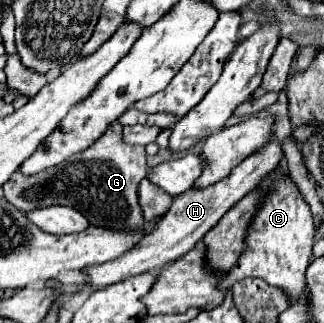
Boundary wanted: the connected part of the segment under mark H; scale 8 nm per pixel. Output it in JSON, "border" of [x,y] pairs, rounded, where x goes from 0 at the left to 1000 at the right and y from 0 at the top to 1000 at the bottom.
{"border":[[[858,437],[827,443],[821,455],[809,455],[802,467],[778,474],[765,492],[753,492],[741,511],[728,511],[716,523],[716,536],[704,548],[691,548],[679,567],[636,579],[630,591],[568,591],[556,610],[537,616],[525,653],[488,684],[488,703],[475,703],[475,715],[451,721],[432,752],[420,752],[395,783],[383,783],[364,802],[346,802],[333,814],[309,814],[309,820],[278,820],[259,833],[265,845],[265,882],[278,882],[284,895],[315,895],[333,882],[352,882],[364,870],[383,870],[407,851],[438,851],[457,839],[488,839],[506,820],[556,802],[562,789],[574,789],[586,771],[599,771],[599,759],[673,690],[673,678],[716,641],[728,635],[753,604],[765,604],[772,591],[784,591],[809,554],[864,505],[864,492],[877,486],[870,455]]]}

